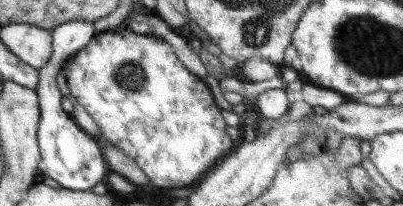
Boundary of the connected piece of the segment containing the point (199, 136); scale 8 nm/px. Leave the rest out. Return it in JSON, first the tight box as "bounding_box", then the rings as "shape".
{"bounding_box":[62,27,234,188],"shape":[[[128,27],[101,33],[92,38],[84,48],[76,52],[72,59],[70,58],[67,62],[64,62],[62,74],[78,104],[81,104],[82,108],[85,108],[86,112],[94,119],[94,122],[98,124],[100,134],[102,134],[105,142],[120,148],[126,156],[132,157],[132,160],[135,160],[136,164],[144,170],[150,182],[154,186],[158,186],[158,188],[182,188],[182,186],[196,185],[205,177],[209,170],[212,170],[223,160],[228,152],[230,152],[230,148],[234,148],[234,140],[226,133],[227,125],[222,117],[222,109],[214,101],[214,95],[212,95],[210,88],[204,80],[186,69],[182,61],[176,57],[172,46],[161,37],[157,37],[154,34],[136,34],[136,32],[133,32]]]}

